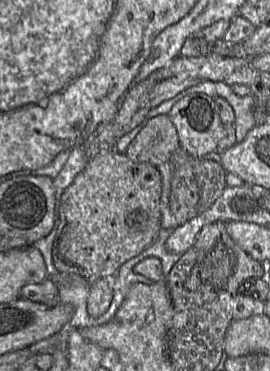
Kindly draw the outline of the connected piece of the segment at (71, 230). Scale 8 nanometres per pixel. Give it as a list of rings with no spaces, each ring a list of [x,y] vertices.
[[[115,150],[100,152],[92,157],[85,168],[75,177],[73,182],[62,193],[57,201],[56,218],[57,232],[59,235],[55,238],[52,246],[52,259],[56,271],[61,273],[78,274],[89,282],[94,282],[102,278],[113,278],[122,264],[129,259],[139,255],[144,249],[150,246],[156,239],[160,230],[160,197],[162,192],[161,175],[156,166],[144,162],[134,162],[124,153],[118,153]]]

